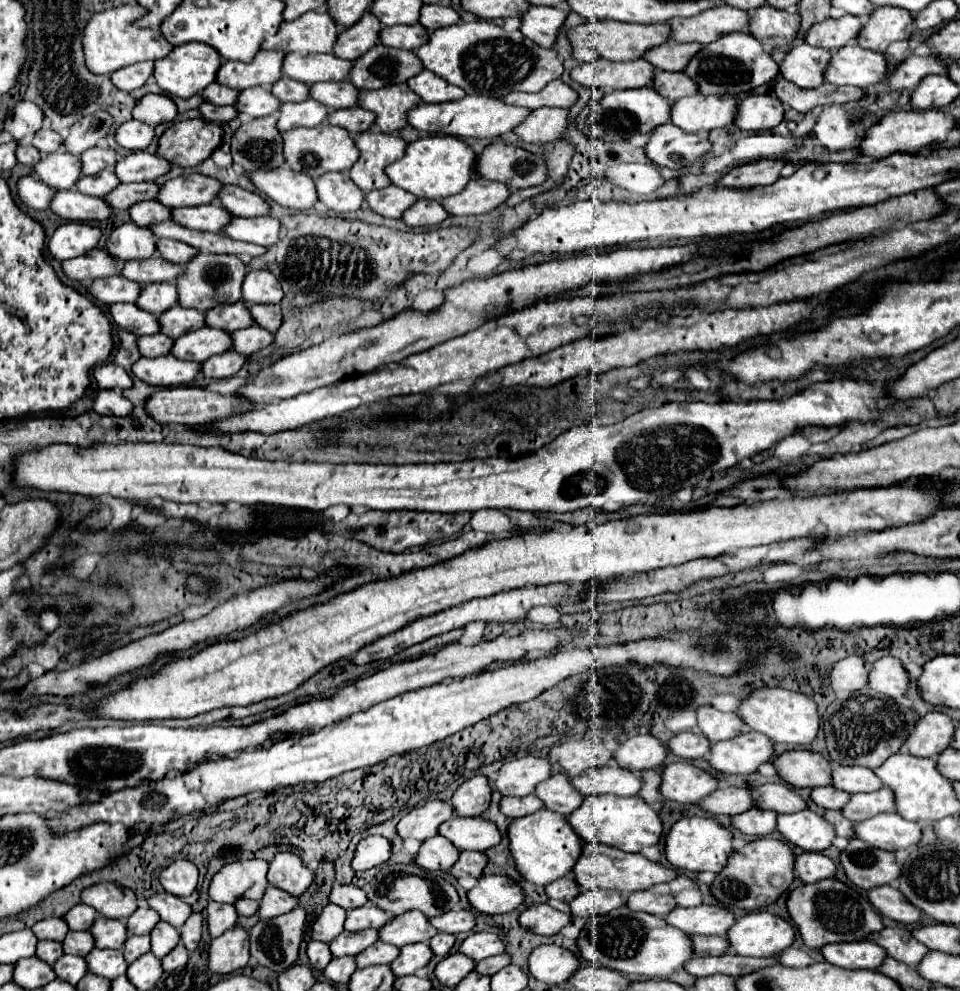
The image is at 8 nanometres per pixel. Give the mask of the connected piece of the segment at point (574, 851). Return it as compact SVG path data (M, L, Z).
M542 808L530 816L512 820L508 826L508 848L522 878L536 886L546 886L572 872L572 866L582 852L582 838L572 830L564 816Z

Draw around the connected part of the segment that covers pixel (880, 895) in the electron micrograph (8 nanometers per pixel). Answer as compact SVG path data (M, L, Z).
M876 886L868 890L870 904L884 916L902 922L902 924L914 924L920 920L922 912L912 906L904 894L894 886Z

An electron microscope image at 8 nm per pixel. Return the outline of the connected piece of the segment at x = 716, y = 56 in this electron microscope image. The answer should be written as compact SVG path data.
M736 32L722 36L708 46L702 46L700 52L684 68L684 74L696 80L698 92L738 96L742 92L750 92L762 84L772 82L778 76L778 64L768 52L762 50L762 44L754 36L750 36L748 32Z

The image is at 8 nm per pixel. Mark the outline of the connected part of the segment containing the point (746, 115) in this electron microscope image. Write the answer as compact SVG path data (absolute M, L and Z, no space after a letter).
M750 94L738 102L734 126L748 132L760 132L778 126L782 118L784 118L784 108L780 100L776 100L776 96Z

